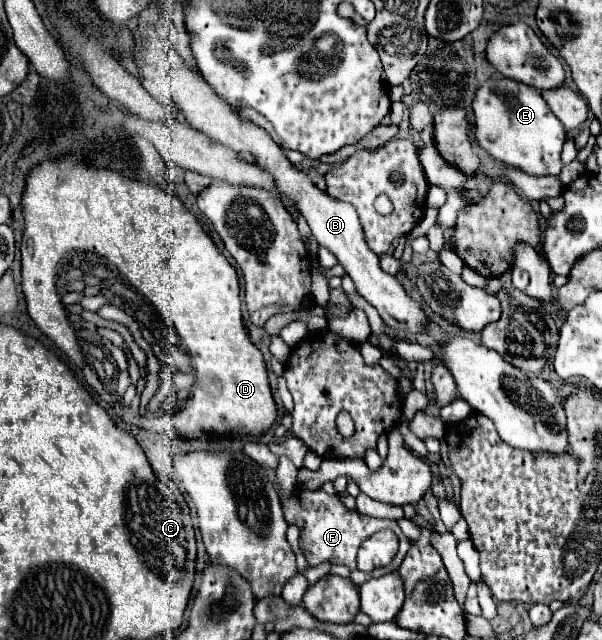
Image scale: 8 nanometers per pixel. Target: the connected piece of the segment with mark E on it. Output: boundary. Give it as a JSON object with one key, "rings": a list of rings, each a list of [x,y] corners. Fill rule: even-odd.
{"rings":[[[489,79],[473,99],[475,139],[497,161],[527,175],[559,175],[561,149],[567,133],[541,93],[509,79]]]}

